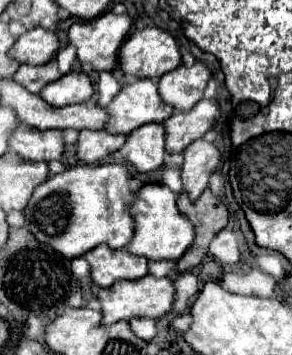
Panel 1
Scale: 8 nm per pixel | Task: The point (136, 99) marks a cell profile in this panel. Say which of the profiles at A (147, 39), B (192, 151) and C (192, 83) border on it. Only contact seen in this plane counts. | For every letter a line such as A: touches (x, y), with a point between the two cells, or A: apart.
A: touches (145, 77)
B: apart
C: touches (162, 98)

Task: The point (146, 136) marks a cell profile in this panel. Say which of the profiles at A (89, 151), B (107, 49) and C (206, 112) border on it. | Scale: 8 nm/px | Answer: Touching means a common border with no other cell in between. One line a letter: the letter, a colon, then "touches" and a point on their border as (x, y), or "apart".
A: touches (122, 144)
B: apart
C: touches (164, 139)

